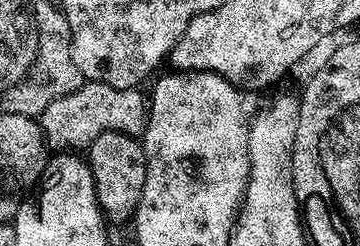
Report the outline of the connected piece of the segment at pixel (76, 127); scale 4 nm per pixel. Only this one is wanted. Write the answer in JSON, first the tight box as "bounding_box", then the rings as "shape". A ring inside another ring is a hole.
{"bounding_box":[37,81,148,152],"shape":[[[84,81],[77,92],[53,100],[37,121],[43,130],[43,140],[48,151],[63,152],[68,148],[86,148],[101,136],[101,132],[121,132],[141,136],[147,127],[148,99],[139,88],[113,88],[109,84]]]}

